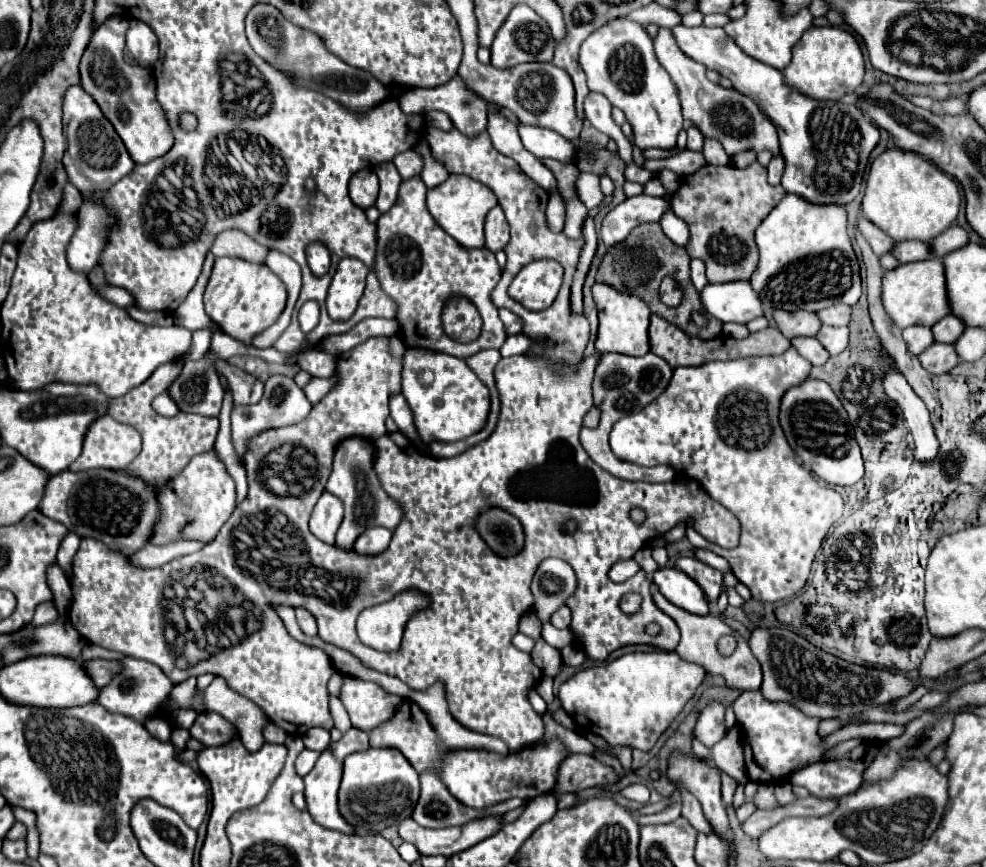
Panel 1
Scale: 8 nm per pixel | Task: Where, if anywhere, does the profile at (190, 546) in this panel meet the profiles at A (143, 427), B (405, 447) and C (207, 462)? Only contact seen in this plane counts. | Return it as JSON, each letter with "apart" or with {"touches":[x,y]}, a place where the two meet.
{"A":{"touches":[140,549]},"B":{"touches":[143,566]},"C":{"touches":[178,539]}}

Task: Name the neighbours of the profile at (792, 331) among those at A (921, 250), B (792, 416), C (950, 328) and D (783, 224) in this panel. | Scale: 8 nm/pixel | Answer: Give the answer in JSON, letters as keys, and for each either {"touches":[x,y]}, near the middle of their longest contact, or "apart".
{"A":"apart","B":"apart","C":"apart","D":{"touches":[795,310]}}

